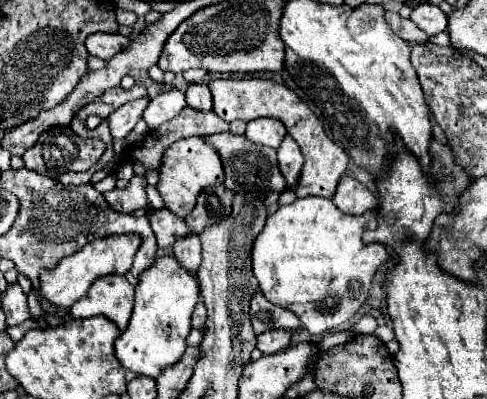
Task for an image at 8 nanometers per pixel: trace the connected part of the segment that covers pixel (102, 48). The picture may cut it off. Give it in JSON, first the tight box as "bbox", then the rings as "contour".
{"bbox":[87,33,131,59],"contour":[[[93,33],[87,37],[87,51],[101,59],[111,59],[125,47],[129,47],[131,37],[125,37],[121,33]]]}

